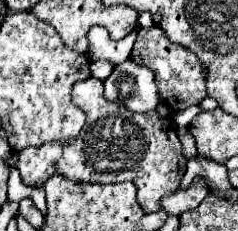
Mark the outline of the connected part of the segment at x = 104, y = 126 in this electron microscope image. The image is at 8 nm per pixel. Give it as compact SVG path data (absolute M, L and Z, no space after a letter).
M85 79L73 87L73 103L87 115L87 121L69 145L46 143L40 147L25 147L17 153L17 169L23 183L43 187L53 175L61 175L73 181L89 183L123 183L133 181L137 187L137 201L147 213L161 209L161 199L177 191L181 177L185 175L185 157L175 133L171 117L157 117L155 111L133 113L123 105L105 101L99 79Z

